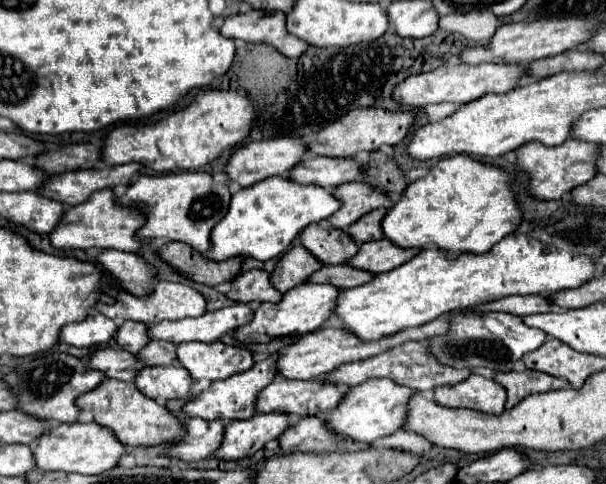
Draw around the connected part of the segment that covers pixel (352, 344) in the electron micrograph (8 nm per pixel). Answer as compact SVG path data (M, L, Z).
M445 314L445 316L439 316L439 318L423 324L421 328L403 330L403 332L399 332L395 336L389 336L387 340L377 340L377 342L369 342L369 344L363 342L363 340L357 340L355 336L347 334L345 330L339 330L339 328L321 328L317 332L311 332L311 334L301 336L299 340L291 340L285 348L281 348L277 352L277 356L279 356L277 358L277 374L283 376L283 378L289 378L289 380L323 378L331 370L335 370L339 364L363 360L367 356L375 356L379 352L385 352L387 348L399 346L399 344L409 342L409 340L425 340L425 338L431 338L435 334L445 334L447 328L449 328L449 320L447 320L447 314Z

